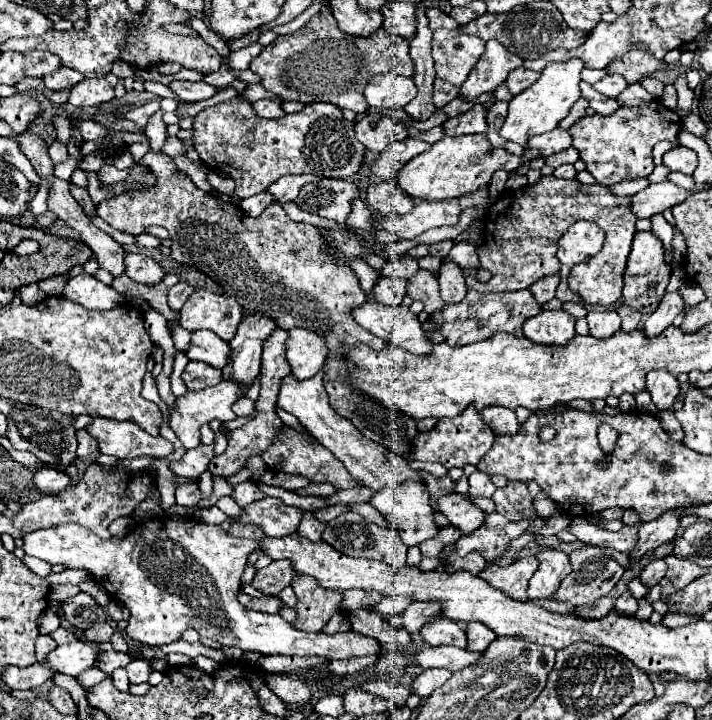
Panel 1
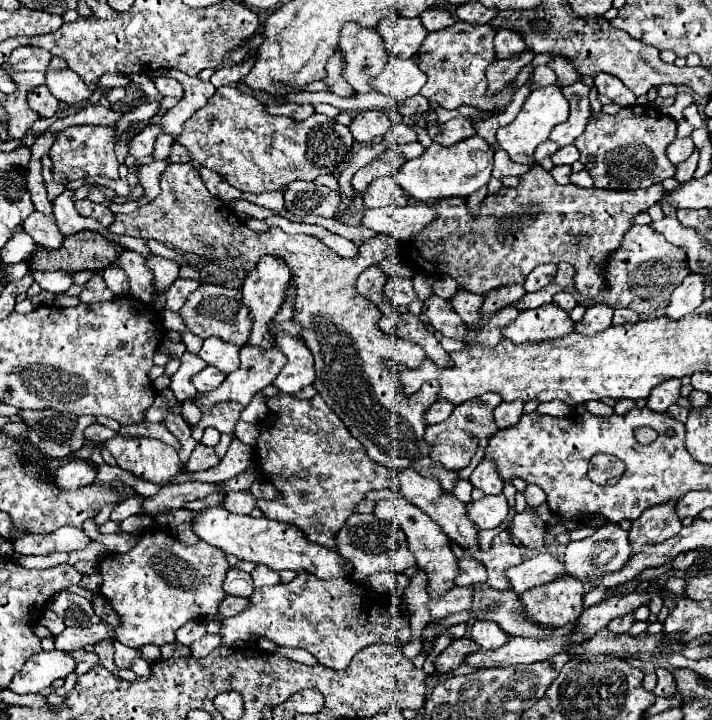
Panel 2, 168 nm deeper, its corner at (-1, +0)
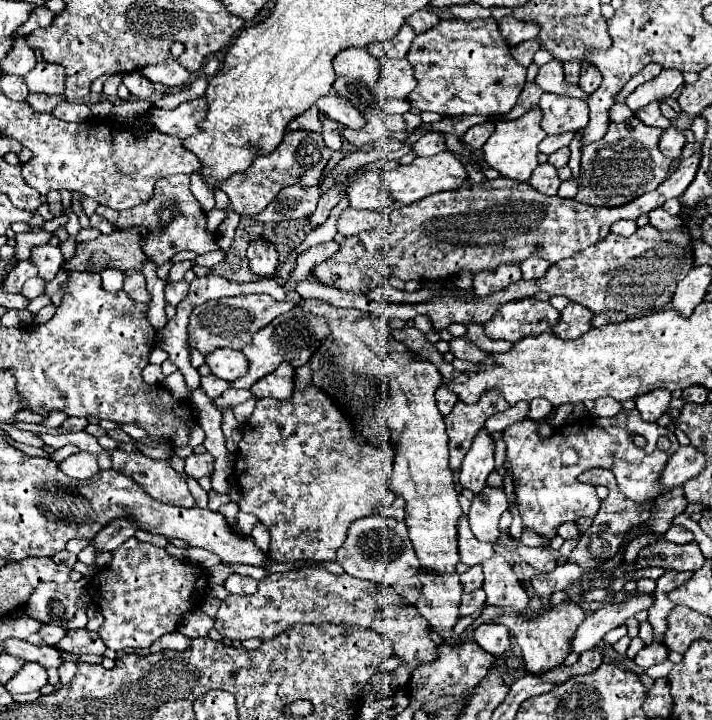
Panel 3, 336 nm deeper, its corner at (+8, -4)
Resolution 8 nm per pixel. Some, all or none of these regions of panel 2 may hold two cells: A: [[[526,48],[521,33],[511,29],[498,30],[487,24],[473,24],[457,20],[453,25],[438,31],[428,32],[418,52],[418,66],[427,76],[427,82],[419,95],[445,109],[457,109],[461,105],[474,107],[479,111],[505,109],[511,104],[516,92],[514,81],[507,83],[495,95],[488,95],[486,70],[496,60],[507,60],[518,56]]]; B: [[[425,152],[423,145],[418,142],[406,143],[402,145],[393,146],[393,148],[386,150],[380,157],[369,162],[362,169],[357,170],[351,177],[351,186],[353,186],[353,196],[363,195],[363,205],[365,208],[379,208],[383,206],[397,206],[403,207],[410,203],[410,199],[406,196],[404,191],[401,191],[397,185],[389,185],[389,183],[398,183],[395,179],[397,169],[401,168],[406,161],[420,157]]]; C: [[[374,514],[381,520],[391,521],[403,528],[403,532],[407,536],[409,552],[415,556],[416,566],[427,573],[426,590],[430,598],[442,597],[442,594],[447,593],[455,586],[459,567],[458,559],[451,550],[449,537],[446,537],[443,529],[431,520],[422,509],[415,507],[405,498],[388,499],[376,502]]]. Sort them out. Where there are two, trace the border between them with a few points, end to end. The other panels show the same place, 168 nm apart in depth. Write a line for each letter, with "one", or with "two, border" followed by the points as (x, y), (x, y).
A: two, border (498, 30), (493, 37), (496, 59)
B: two, border (392, 175), (377, 176), (362, 194)
C: one

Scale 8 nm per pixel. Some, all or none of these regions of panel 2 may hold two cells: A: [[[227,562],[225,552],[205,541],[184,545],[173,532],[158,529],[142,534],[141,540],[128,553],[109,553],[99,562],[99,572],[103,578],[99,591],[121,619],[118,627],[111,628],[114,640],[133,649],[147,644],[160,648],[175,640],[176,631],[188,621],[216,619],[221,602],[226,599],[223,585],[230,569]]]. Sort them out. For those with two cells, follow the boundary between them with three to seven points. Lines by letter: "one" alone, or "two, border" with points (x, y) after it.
A: one

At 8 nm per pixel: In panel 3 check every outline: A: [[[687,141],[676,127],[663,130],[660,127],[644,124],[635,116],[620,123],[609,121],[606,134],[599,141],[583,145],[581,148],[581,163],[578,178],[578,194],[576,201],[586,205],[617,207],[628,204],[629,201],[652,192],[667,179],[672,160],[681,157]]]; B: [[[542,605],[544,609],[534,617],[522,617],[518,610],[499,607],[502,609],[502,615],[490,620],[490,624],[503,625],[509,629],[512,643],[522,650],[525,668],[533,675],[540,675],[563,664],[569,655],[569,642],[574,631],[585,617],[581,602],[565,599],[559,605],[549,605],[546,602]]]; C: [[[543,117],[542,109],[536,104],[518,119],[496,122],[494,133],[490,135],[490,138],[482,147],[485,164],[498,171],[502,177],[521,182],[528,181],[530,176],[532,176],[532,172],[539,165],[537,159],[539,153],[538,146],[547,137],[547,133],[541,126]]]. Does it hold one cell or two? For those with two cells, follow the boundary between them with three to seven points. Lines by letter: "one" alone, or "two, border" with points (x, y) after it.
A: two, border (663, 130), (659, 139), (658, 149), (671, 160)
B: one
C: one

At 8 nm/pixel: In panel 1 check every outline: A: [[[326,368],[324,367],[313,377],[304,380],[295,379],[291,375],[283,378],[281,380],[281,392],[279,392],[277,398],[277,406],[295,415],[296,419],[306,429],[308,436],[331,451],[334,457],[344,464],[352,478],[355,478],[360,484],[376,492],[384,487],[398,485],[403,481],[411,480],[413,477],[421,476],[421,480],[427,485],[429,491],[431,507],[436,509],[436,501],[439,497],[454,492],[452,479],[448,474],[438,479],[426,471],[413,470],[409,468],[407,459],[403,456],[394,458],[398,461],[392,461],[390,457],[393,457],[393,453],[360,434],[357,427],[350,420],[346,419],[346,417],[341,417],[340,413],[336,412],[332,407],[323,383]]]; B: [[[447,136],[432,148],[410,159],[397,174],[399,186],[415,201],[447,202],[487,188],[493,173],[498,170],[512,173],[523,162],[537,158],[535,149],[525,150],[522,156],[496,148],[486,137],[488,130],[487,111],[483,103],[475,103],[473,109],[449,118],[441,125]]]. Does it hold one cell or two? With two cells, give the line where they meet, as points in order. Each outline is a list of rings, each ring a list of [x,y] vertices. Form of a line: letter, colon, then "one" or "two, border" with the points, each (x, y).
A: one
B: two, border (484, 134), (469, 133), (447, 136)

